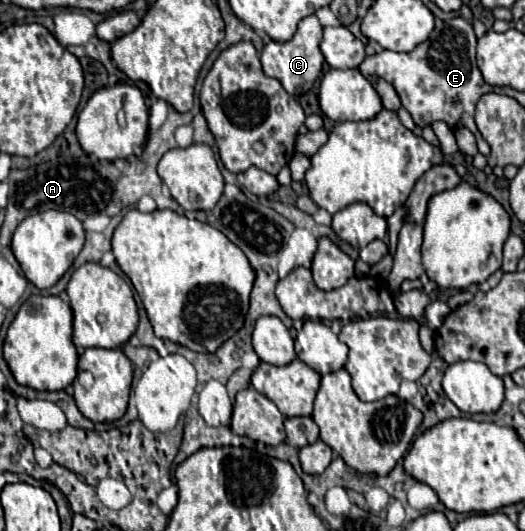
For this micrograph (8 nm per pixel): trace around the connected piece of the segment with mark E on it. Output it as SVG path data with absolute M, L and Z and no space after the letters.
M457 16L447 22L439 20L431 36L423 44L419 44L415 50L405 54L383 50L379 54L367 56L359 66L359 70L363 76L375 74L385 78L389 84L393 84L397 94L401 96L405 110L413 116L417 126L423 128L435 120L441 120L451 128L465 126L475 134L479 152L483 156L489 156L489 144L479 134L473 120L473 112L475 112L477 100L485 92L493 92L495 88L489 86L481 76L481 70L475 58L475 46L477 46L477 38L475 38L473 26L461 16Z

